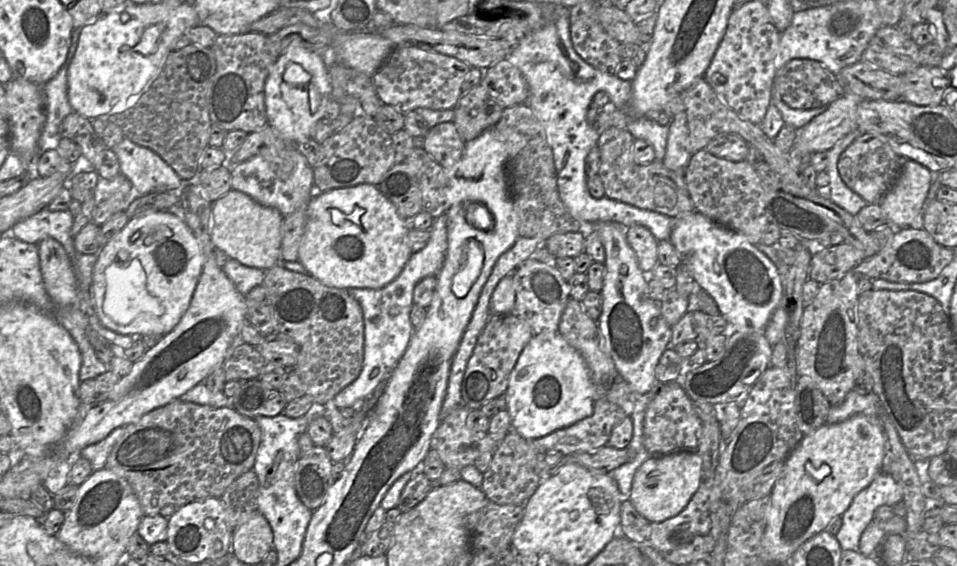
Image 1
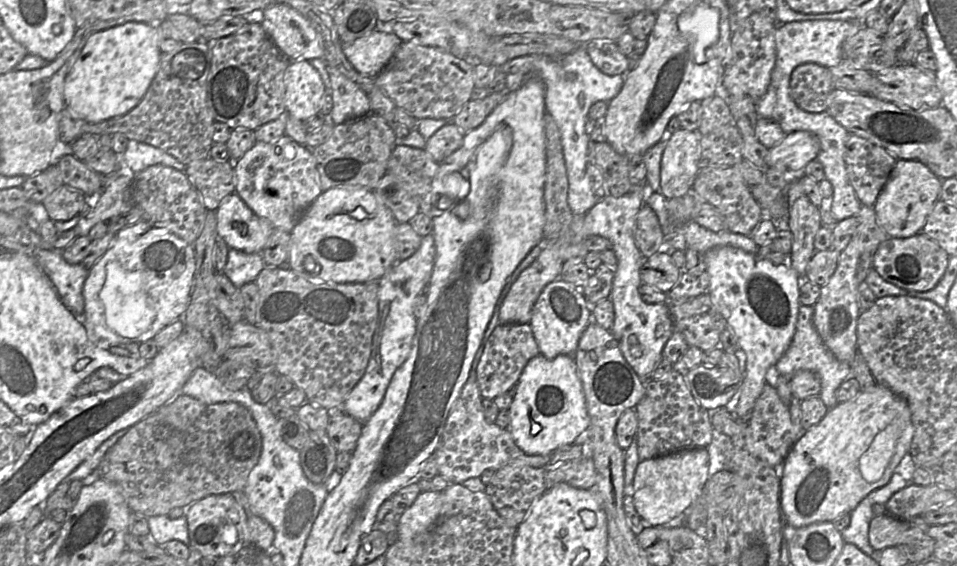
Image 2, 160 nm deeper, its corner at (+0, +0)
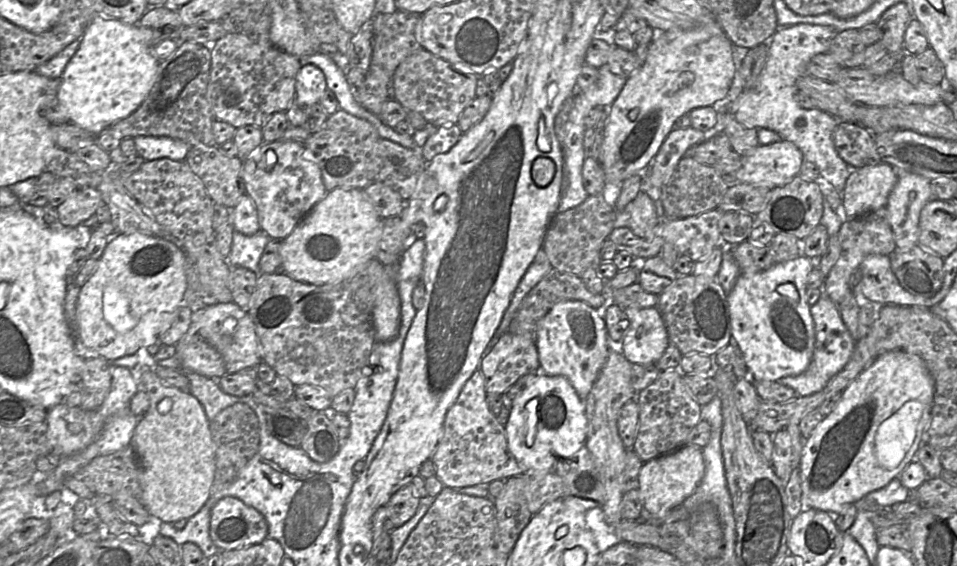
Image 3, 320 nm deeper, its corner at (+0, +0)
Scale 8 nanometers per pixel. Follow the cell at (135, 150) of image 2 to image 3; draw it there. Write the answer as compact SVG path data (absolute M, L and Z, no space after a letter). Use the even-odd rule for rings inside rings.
M137 136L133 138L137 155L145 161L169 158L184 161L191 146L166 136Z

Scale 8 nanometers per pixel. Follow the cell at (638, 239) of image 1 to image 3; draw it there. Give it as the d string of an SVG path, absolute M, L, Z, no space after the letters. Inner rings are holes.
M639 191L637 196L627 205L625 210L619 211L626 211L626 213L628 213L627 227L630 228L636 236L645 239L653 238L654 228L658 225L660 219L656 214L654 201L646 192Z

